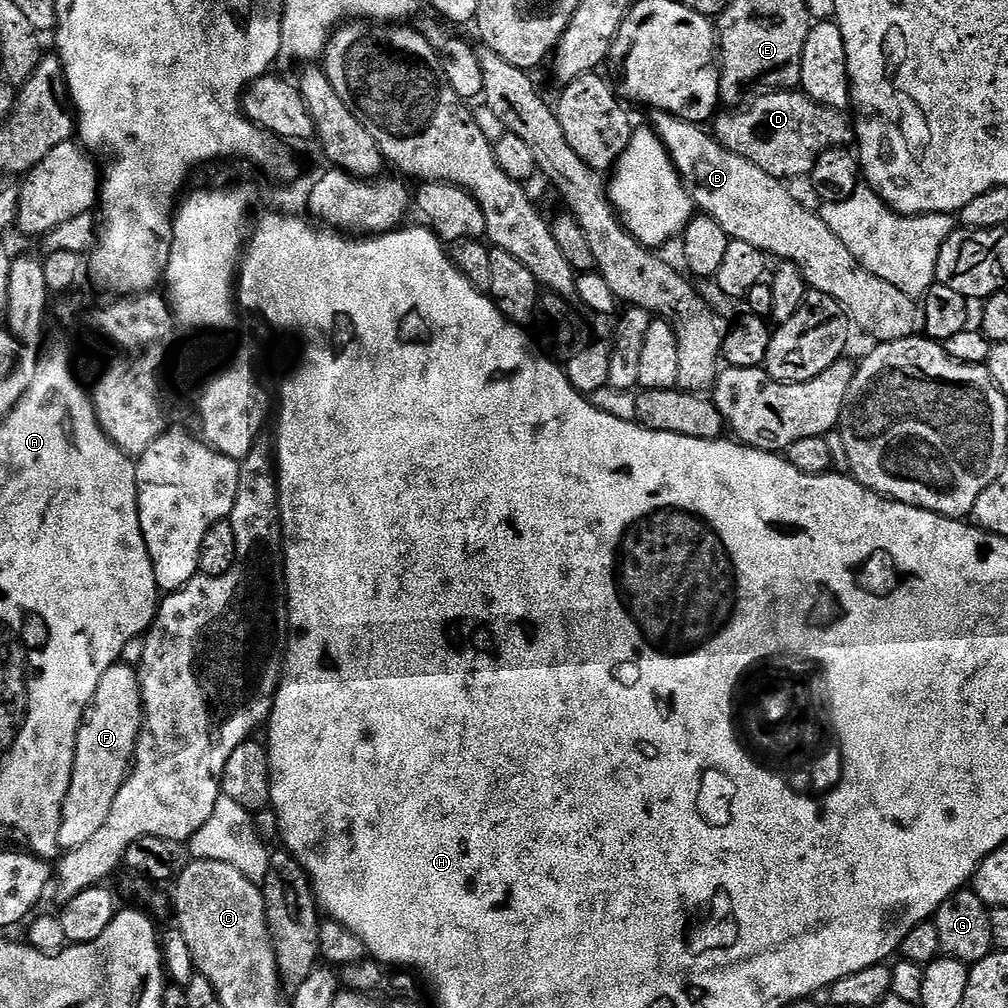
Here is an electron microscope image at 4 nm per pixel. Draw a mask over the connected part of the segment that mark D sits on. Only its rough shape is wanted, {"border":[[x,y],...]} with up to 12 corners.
{"border":[[799,90],[711,121],[727,152],[776,180],[851,145],[853,121]]}

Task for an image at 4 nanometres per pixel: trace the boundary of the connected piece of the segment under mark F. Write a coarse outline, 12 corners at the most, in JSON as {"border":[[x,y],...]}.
{"border":[[102,674],[76,729],[58,845],[98,834],[133,763],[140,678]]}

